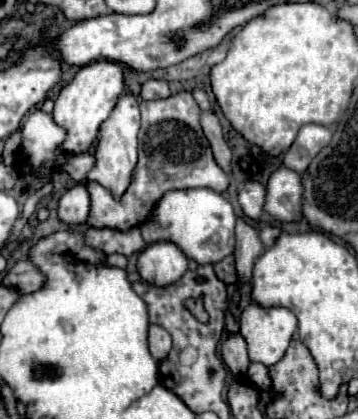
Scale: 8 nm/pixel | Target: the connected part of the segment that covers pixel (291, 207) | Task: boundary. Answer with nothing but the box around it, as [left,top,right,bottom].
[265,166,303,222]

